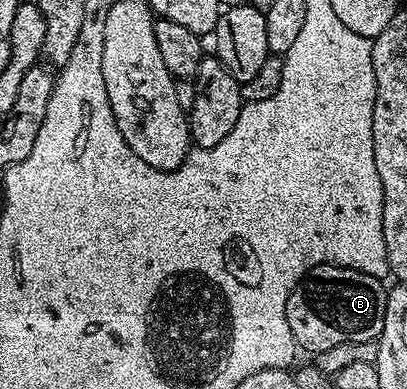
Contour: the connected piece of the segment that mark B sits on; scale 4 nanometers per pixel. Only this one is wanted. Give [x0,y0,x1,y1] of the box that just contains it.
[289,265,387,355]

